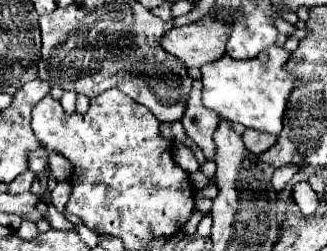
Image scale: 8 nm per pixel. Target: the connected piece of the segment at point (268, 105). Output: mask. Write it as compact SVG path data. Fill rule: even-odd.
M272 47L248 61L236 61L228 55L202 69L202 101L204 107L218 113L226 121L242 123L262 133L280 133L282 119L290 95L296 89L296 75L284 69L290 53L284 47Z

